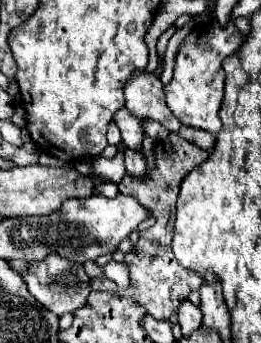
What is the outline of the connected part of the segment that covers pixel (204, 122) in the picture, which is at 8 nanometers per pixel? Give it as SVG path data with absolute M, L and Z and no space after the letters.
M216 23L202 25L192 31L178 47L176 63L174 63L174 77L168 85L164 85L166 103L170 111L180 119L186 127L198 127L208 133L218 133L222 123L218 117L218 109L224 97L224 71L222 61L236 53L242 43L242 33L228 23L228 27L220 29Z

